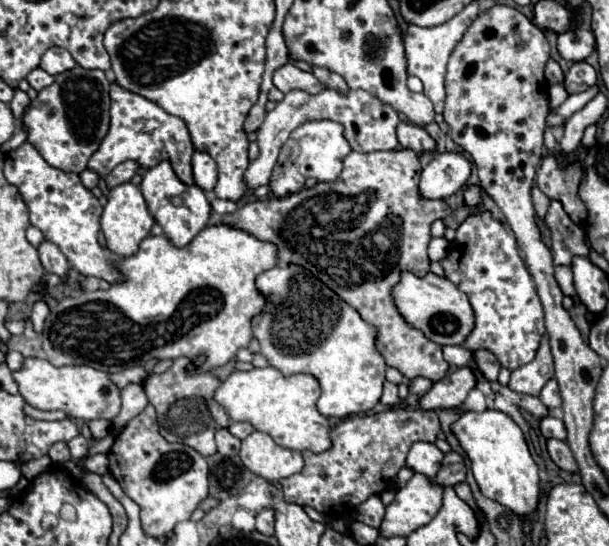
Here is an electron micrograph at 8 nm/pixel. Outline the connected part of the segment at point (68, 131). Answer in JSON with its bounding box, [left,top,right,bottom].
[25,66,109,172]

